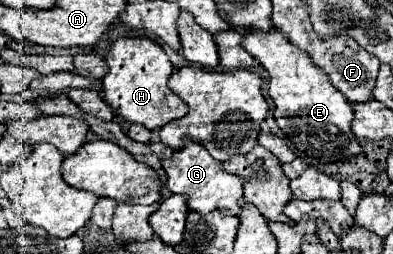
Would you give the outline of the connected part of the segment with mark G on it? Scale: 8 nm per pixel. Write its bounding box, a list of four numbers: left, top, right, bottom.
[162,142,242,216]

